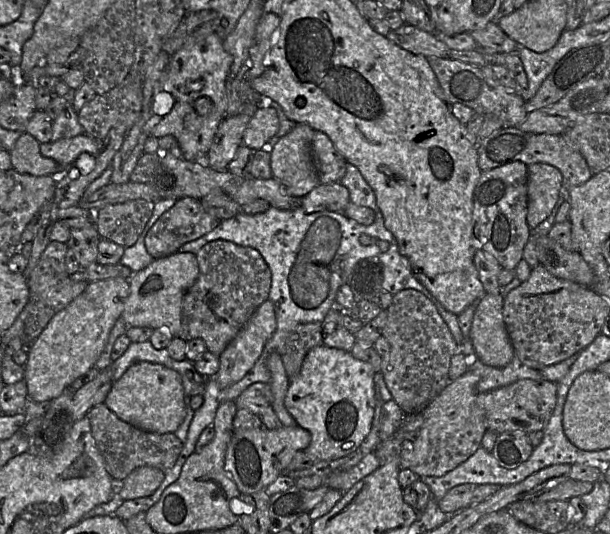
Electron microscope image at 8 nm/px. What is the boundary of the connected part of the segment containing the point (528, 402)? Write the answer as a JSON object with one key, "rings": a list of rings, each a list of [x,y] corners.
{"rings":[[[524,379],[489,392],[479,393],[477,403],[485,411],[487,431],[498,435],[516,430],[527,434],[543,431],[549,423],[557,402],[557,387],[557,383],[546,379]]]}

